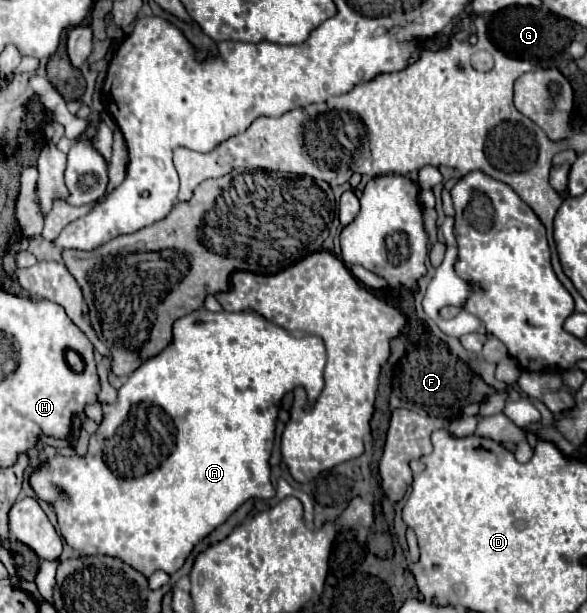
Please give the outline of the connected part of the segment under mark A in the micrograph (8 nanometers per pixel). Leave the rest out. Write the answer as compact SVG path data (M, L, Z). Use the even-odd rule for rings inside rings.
M206 309L192 311L190 315L184 315L178 321L174 321L172 341L166 345L166 349L162 349L152 359L144 361L134 373L130 373L126 377L126 383L118 389L116 403L104 405L104 419L98 425L96 433L90 437L90 445L88 445L86 455L84 457L80 457L80 455L72 455L72 457L54 455L52 459L48 459L42 465L38 465L36 469L32 469L30 479L28 479L30 487L34 489L34 493L40 501L46 501L54 507L60 533L70 547L80 549L86 555L116 555L116 557L124 559L126 563L132 563L132 567L136 567L138 571L144 571L144 575L152 575L156 569L162 569L172 575L174 571L178 571L184 565L184 561L190 555L190 551L194 549L194 545L198 541L202 541L206 535L210 535L218 525L222 525L244 501L248 501L252 497L258 497L258 499L274 497L276 491L274 491L270 480L271 468L268 465L268 459L270 459L272 445L274 445L274 423L276 423L280 399L288 391L292 391L294 387L302 385L308 391L306 408L312 409L312 405L316 403L316 399L320 397L320 393L324 389L324 365L326 365L326 347L324 347L324 341L316 335L296 337L290 331L286 331L284 327L270 323L268 319L264 319L256 311L240 311L240 313L228 313L228 311L212 313ZM140 403L156 405L162 411L140 411Z

